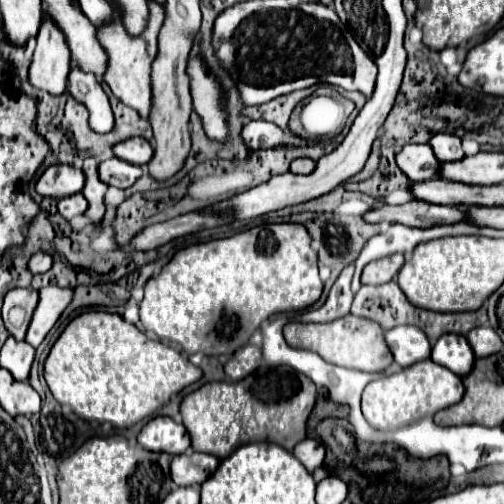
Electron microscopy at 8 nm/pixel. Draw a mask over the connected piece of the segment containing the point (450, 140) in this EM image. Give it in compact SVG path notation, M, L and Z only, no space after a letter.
M437 133L431 137L429 145L433 147L433 153L437 155L437 159L441 163L445 161L459 161L463 159L463 149L461 149L461 139L455 135L447 135L447 133Z

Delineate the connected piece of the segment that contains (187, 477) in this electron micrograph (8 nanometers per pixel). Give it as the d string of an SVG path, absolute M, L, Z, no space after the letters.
M187 451L181 455L175 455L171 461L171 479L181 487L195 487L213 475L217 469L219 459L215 455Z

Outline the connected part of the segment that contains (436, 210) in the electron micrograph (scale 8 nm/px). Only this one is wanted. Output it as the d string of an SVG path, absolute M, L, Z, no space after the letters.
M409 201L403 205L383 205L379 209L371 209L363 215L367 223L401 223L407 227L435 227L443 223L457 223L465 221L465 213L459 207L449 205L435 205L427 201Z

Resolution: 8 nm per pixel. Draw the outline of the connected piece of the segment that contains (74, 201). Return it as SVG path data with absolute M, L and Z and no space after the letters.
M75 193L71 197L59 199L59 213L65 219L71 219L75 215L83 215L87 211L87 199L83 197L83 193Z

